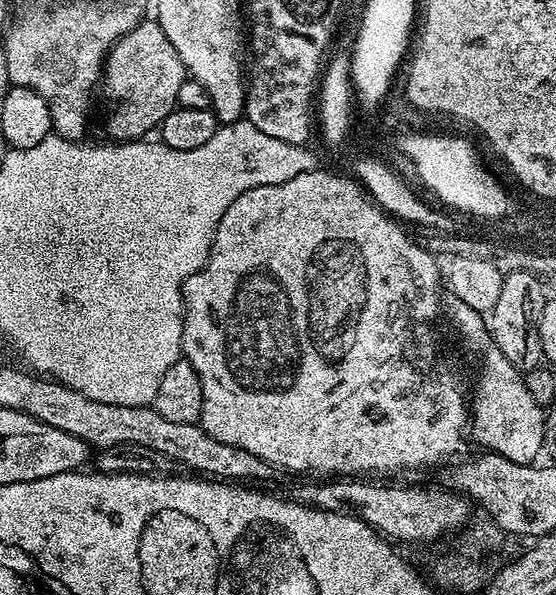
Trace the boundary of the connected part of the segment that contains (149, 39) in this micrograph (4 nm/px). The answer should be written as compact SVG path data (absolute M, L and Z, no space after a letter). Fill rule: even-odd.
M141 21L134 28L126 39L122 40L107 55L105 64L105 74L101 80L102 86L107 86L107 95L111 99L116 99L119 104L115 107L115 112L107 119L107 131L115 141L139 141L144 138L146 131L151 131L162 124L163 119L170 111L176 110L181 93L181 85L189 77L187 66L181 61L177 49L173 49L173 41L165 37L158 21Z

